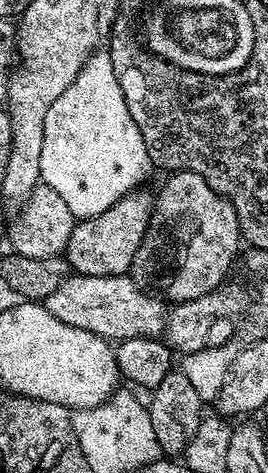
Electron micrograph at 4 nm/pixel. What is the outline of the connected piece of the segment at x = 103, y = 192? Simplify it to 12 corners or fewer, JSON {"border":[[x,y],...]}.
{"border":[[110,51],[45,114],[40,181],[84,220],[153,165]]}

